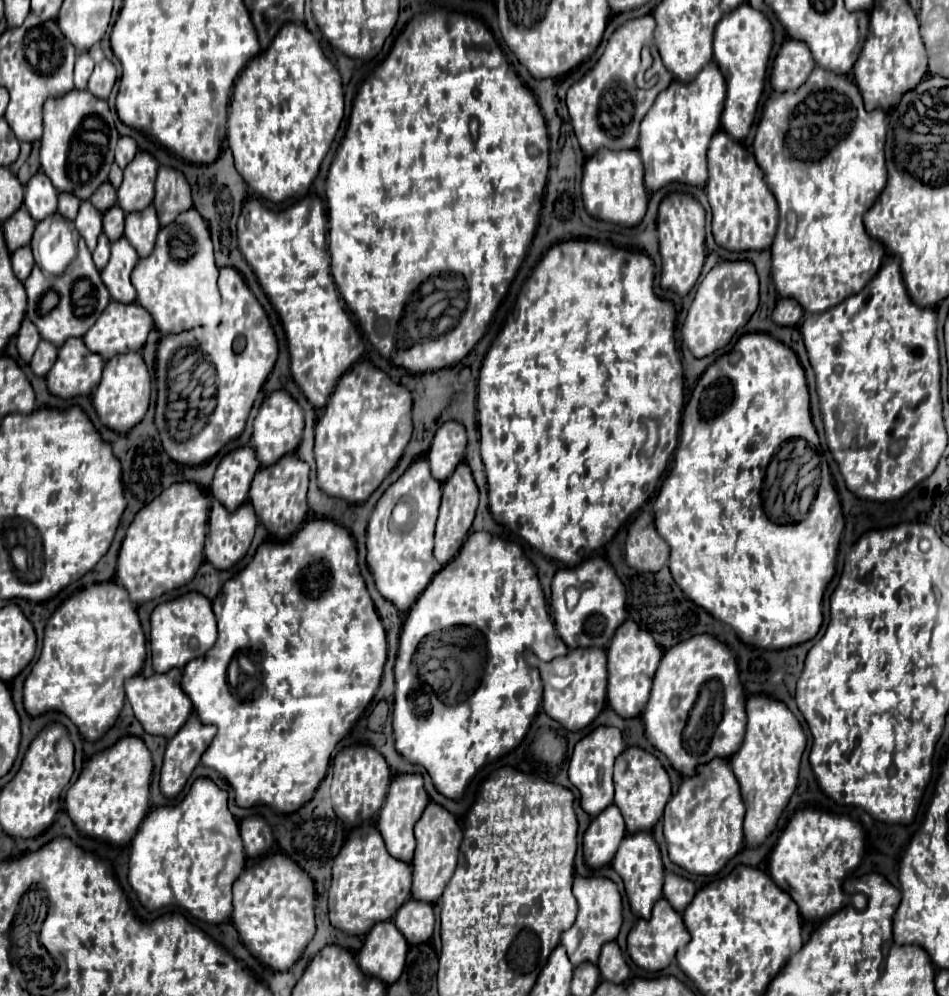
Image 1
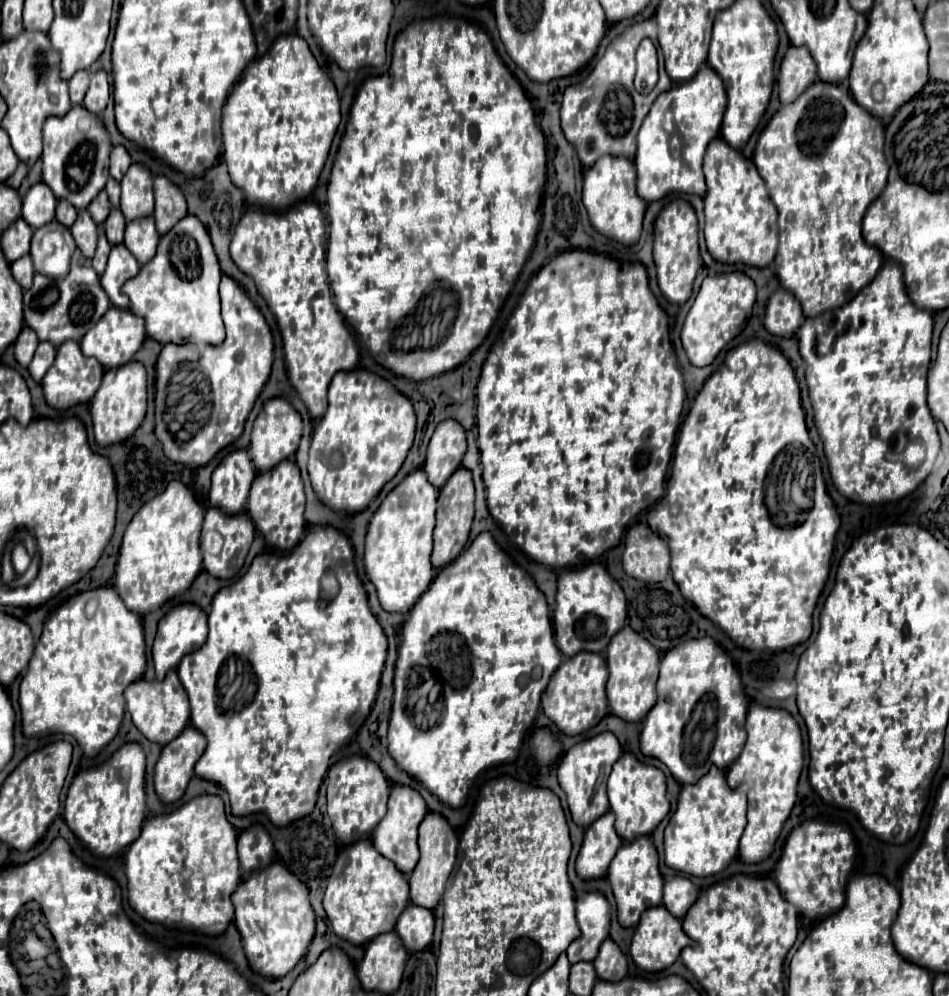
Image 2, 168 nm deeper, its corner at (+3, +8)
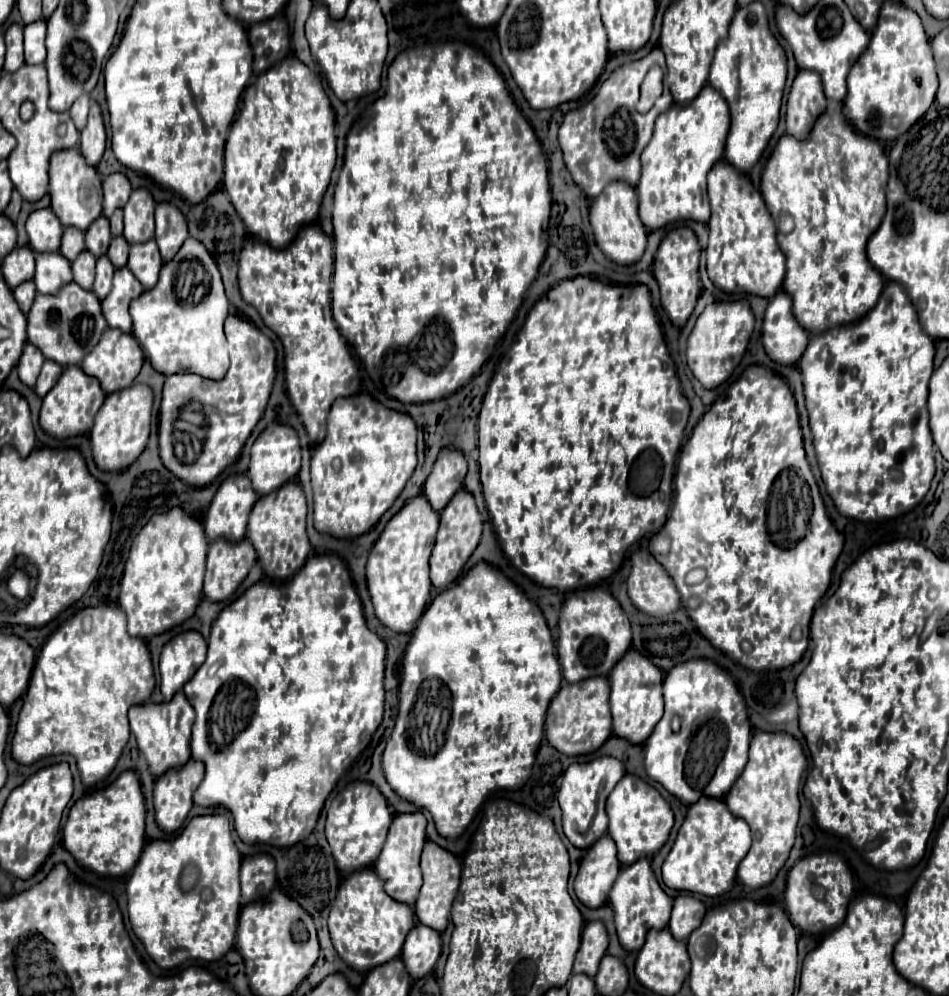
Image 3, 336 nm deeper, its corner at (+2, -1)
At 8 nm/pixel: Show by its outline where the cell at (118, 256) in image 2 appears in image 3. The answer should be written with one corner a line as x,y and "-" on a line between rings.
127,268
115,270
113,276
113,290
103,300
103,316
111,328
117,328
125,334
131,332
131,316
129,316
129,302
143,294
141,282
133,278

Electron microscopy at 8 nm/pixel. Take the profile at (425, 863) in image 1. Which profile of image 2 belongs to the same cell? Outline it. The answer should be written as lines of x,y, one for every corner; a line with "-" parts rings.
430,811
424,817
424,821
420,823
418,845
420,845
420,861
408,877
408,881
410,881
410,901
414,905
434,909
438,905
438,901
444,893
446,881
448,881
448,877
454,869
456,855
458,855
458,837
456,837
456,831
448,825
448,821
440,813

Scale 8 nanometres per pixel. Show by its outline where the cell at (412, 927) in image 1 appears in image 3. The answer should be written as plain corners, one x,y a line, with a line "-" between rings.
419,924
407,934
401,960
405,962
405,968
409,970
409,976
413,980
433,972
439,956
441,956
441,938
437,930

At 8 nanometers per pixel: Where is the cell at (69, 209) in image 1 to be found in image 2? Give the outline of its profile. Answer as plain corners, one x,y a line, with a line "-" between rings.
58,201
56,219
58,219
62,225
72,227
72,223
74,223
74,219
76,219
76,209
72,209
72,205
68,205
68,201

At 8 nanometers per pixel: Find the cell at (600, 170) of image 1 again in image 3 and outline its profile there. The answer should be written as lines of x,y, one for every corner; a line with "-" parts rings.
611,182
603,190
603,194
593,200
589,208
589,220
591,220
597,246
611,262
619,266
631,266
641,260
645,246
647,246
647,230
637,212
635,188
631,188
625,182

